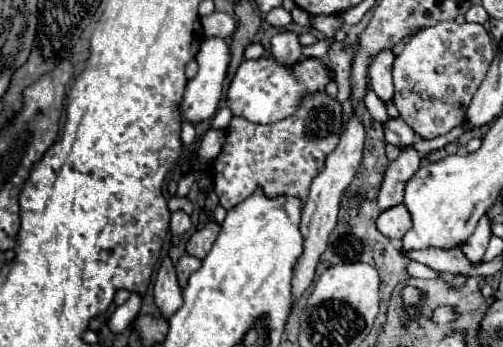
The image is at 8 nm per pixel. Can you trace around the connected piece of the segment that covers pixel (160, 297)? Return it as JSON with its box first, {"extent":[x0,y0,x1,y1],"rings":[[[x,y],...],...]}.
{"extent":[154,256,182,318],"rings":[[[166,256],[158,268],[154,284],[154,300],[166,318],[170,318],[182,306],[182,290],[178,286],[176,270],[170,256]]]}

